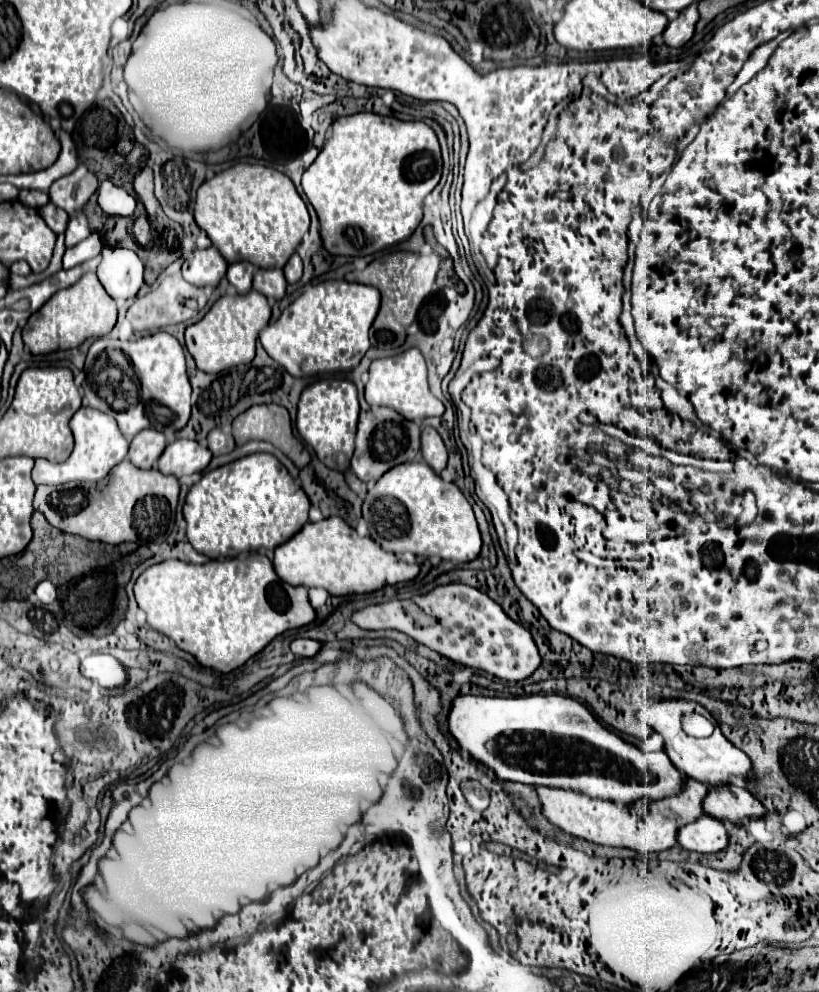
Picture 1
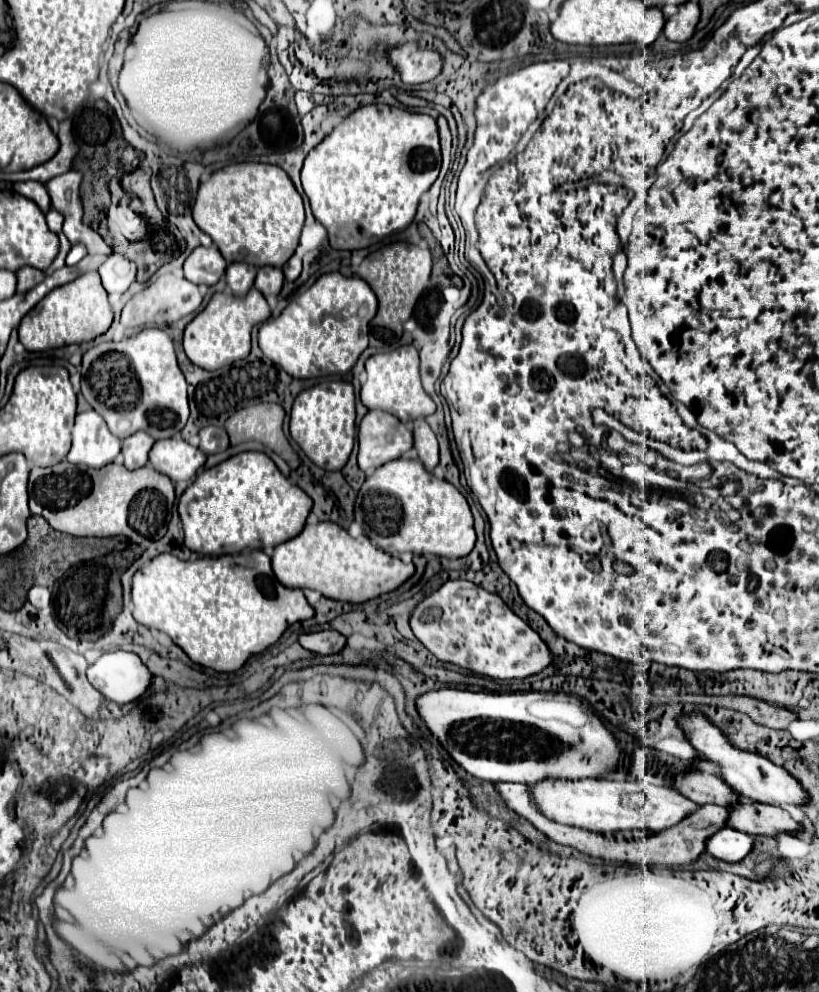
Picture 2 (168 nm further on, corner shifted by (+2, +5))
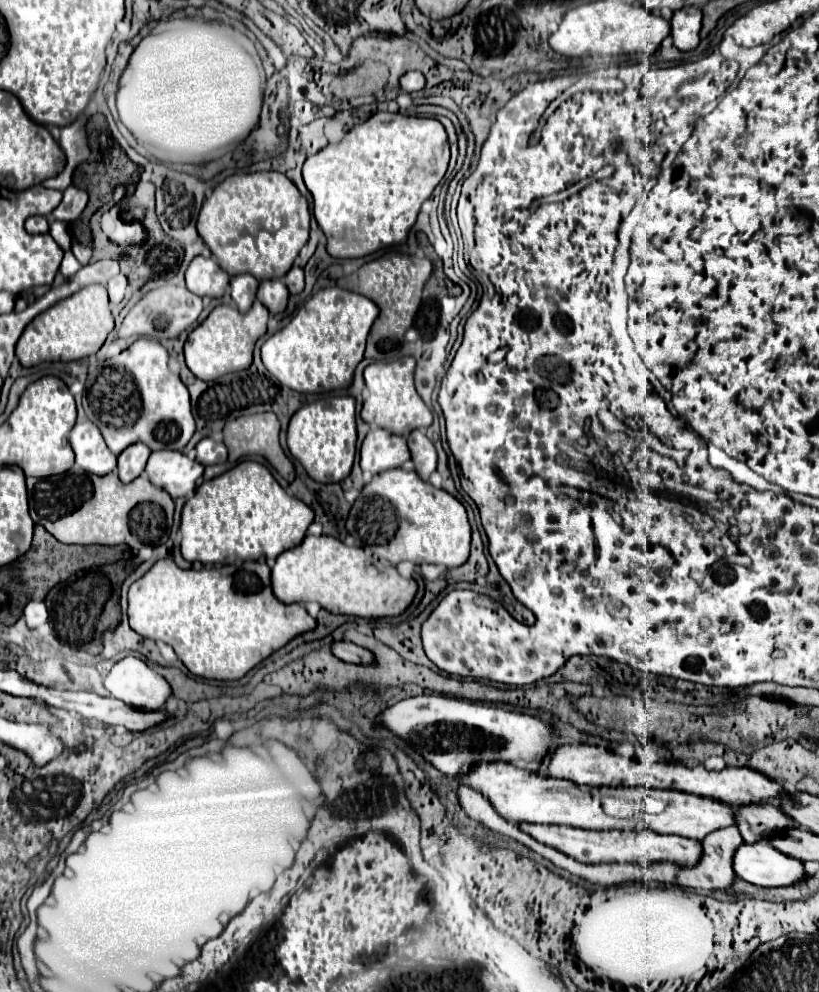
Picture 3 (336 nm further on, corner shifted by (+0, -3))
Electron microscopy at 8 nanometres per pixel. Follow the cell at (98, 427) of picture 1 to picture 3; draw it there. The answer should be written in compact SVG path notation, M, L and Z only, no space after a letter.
M92 421L76 423L70 431L70 445L76 453L76 465L94 475L108 475L116 471L116 455L108 449L100 429Z

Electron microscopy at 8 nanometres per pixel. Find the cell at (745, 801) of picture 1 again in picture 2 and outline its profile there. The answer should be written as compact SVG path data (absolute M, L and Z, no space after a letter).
M740 799L740 803L732 807L728 825L748 835L770 835L770 837L778 833L802 831L802 825L794 821L790 813L784 811L782 807L752 803L748 799Z

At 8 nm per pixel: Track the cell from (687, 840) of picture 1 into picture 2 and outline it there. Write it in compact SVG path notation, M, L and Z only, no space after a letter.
M732 827L720 829L706 843L706 851L710 855L728 863L738 863L740 859L746 859L752 853L752 849L754 849L754 837L736 831Z

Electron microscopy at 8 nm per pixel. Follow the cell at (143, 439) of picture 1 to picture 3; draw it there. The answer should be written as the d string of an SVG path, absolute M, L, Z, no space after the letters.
M134 443L132 447L126 447L118 455L118 475L120 475L122 483L130 483L136 477L140 477L150 453L152 453L150 447L146 447L144 443Z

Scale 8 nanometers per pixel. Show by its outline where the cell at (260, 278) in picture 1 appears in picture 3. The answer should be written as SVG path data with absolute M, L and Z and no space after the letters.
M282 279L260 281L258 299L264 303L264 307L270 309L270 313L280 313L286 309L286 303L288 303L286 285L282 283Z

